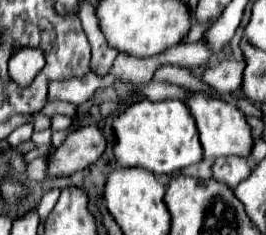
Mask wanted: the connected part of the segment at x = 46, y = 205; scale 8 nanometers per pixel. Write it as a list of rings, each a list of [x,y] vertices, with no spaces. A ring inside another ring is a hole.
[[[49,189],[49,191],[45,191],[45,195],[43,195],[43,199],[41,199],[41,205],[39,205],[39,209],[37,209],[39,215],[41,215],[41,219],[45,219],[47,213],[53,209],[59,193],[61,193],[59,189]]]

